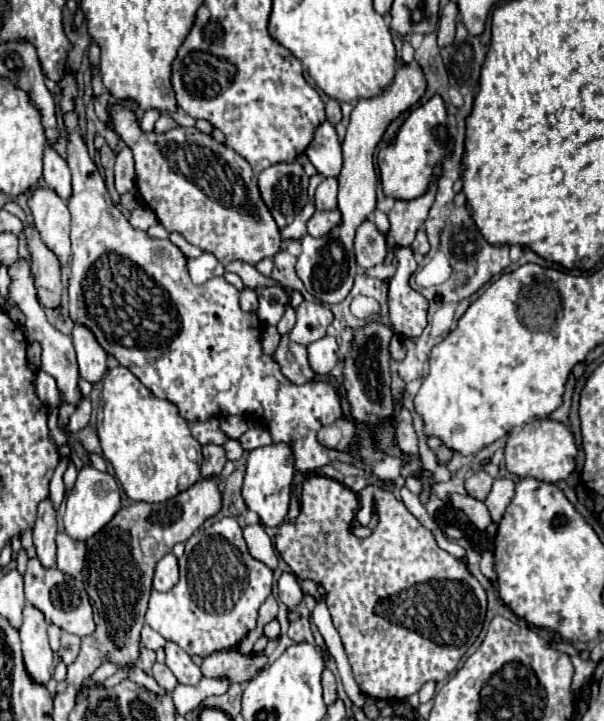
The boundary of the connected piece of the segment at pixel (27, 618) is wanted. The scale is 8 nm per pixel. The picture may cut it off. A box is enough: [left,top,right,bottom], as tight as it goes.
[19,605,53,683]

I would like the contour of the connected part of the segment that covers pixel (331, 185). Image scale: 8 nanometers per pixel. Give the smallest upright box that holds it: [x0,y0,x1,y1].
[315,177,337,209]

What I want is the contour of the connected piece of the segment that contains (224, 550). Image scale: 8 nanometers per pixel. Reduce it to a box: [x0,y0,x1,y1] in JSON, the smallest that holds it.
[145,517,273,657]

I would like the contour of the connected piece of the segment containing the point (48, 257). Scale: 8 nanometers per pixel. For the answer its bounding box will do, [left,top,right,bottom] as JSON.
[25,225,63,307]

